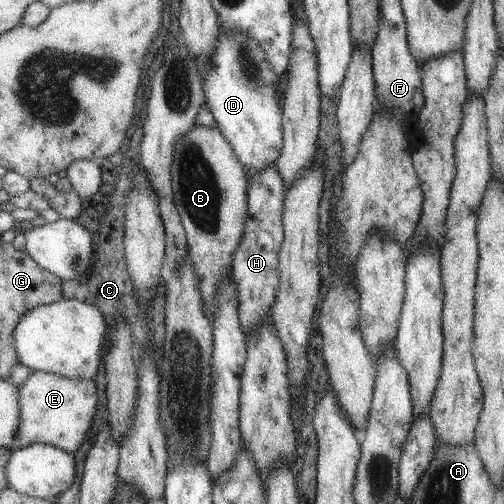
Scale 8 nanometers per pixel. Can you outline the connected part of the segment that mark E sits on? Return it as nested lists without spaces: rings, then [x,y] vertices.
[[[32,371],[16,390],[19,393],[20,413],[13,449],[42,443],[65,453],[74,453],[83,442],[95,412],[97,394],[93,380],[64,378],[42,371]]]

